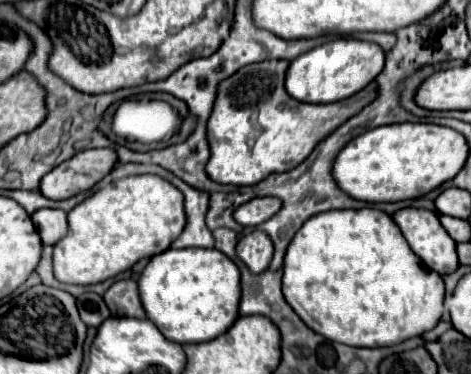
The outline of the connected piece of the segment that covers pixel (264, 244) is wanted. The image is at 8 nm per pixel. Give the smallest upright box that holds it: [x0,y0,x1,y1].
[237,230,273,272]

